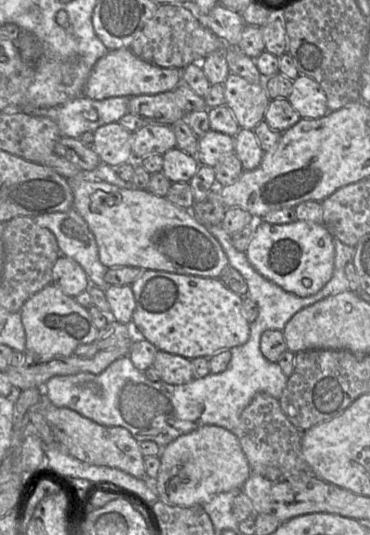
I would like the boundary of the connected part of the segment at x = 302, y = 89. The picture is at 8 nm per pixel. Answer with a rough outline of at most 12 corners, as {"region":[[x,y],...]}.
{"region":[[303,74],[287,99],[304,119],[329,112],[320,84]]}

